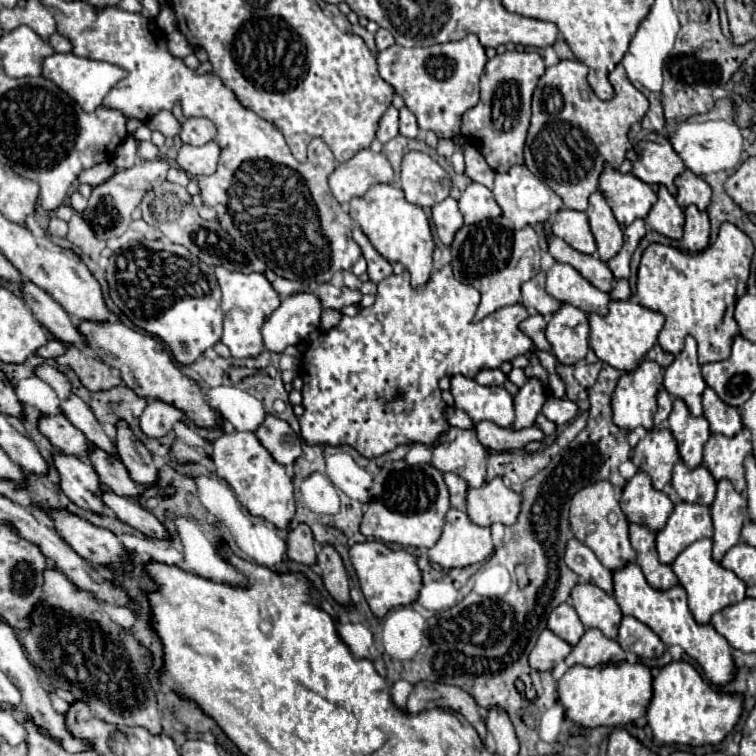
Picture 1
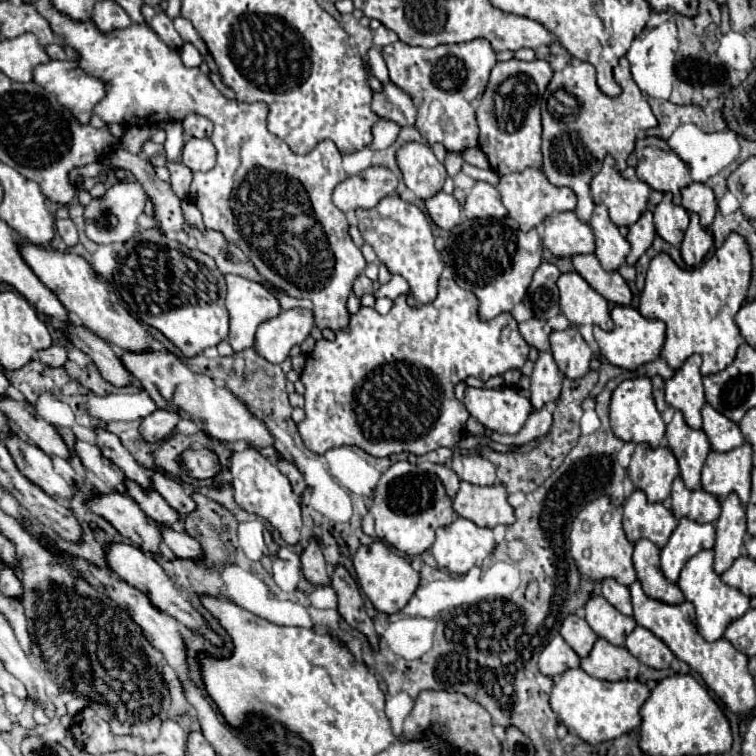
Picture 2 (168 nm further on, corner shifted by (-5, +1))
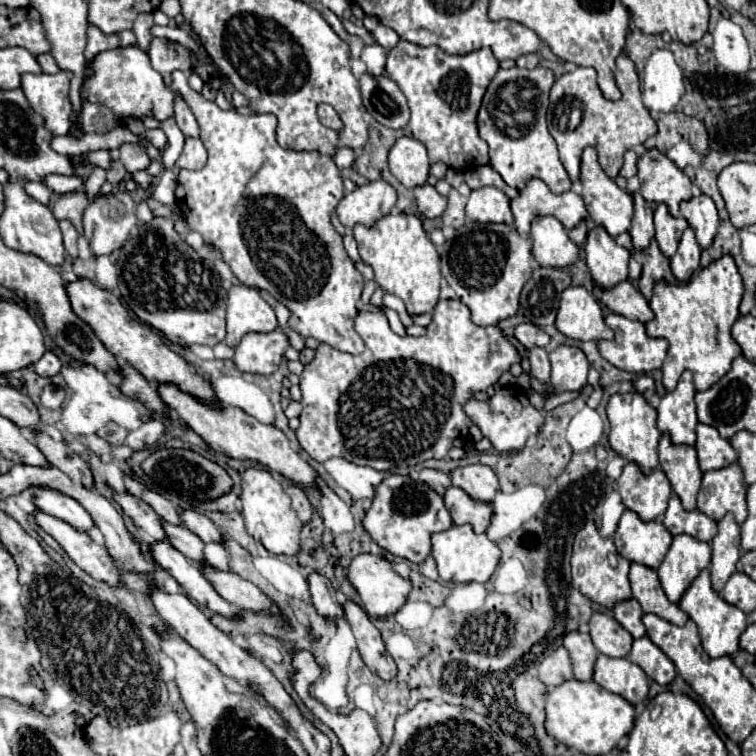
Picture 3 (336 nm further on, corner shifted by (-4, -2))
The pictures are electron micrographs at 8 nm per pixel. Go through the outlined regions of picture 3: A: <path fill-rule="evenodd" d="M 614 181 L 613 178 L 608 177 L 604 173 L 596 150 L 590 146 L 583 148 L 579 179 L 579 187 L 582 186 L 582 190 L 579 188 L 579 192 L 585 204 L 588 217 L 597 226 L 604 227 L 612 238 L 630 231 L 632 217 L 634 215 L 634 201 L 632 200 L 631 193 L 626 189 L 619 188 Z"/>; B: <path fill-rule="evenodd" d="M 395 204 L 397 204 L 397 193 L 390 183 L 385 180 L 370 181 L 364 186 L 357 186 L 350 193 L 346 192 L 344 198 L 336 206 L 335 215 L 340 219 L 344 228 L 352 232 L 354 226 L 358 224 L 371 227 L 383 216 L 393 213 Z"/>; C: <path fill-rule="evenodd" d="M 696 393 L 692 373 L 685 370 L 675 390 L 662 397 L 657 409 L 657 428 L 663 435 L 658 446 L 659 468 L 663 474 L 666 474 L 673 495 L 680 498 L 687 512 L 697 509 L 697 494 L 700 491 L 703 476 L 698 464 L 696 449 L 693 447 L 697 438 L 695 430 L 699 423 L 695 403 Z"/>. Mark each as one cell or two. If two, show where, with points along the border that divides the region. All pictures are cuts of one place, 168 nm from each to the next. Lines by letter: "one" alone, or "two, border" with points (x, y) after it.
A: one
B: one
C: two, border (662, 434), (664, 433), (676, 444), (692, 446)

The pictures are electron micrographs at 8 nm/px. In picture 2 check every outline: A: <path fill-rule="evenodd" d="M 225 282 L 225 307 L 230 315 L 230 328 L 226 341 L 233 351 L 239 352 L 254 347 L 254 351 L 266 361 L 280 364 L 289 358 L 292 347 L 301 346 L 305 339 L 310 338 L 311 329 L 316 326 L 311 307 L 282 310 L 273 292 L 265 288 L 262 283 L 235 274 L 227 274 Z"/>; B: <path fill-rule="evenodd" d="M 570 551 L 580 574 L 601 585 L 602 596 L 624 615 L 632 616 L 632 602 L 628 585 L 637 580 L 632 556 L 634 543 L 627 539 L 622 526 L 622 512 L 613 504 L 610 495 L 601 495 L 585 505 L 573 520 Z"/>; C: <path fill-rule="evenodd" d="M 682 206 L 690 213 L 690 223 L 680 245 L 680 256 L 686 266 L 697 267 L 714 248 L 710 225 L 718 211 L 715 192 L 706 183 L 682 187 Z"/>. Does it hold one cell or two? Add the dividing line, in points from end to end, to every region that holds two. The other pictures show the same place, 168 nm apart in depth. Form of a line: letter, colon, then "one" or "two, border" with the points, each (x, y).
A: two, border (281, 309), (274, 317), (268, 318), (256, 329), (254, 346)
B: two, border (597, 582), (603, 578), (611, 577), (627, 586)
C: two, border (690, 213), (694, 211), (698, 215), (699, 221), (709, 228)

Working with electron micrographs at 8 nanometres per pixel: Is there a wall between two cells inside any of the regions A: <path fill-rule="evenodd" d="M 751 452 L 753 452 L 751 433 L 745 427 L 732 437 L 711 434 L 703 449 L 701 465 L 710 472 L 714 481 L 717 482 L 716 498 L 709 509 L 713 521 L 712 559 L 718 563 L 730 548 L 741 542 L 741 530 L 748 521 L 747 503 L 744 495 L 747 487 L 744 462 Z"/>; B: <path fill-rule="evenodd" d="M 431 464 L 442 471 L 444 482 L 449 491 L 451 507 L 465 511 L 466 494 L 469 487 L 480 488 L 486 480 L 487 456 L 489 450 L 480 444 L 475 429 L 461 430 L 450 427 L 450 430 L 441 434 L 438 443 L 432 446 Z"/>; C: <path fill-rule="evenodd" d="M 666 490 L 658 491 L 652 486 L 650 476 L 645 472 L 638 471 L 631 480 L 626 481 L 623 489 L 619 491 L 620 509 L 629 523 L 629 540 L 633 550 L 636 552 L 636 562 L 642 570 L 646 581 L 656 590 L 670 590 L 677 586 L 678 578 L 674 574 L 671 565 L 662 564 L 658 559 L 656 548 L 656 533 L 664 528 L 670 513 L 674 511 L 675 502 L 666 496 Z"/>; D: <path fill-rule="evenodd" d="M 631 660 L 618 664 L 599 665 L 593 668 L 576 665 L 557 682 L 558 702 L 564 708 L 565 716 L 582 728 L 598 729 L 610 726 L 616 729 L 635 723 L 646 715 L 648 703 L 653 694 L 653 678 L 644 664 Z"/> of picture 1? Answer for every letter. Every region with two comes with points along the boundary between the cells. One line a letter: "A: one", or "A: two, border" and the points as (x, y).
A: two, border (717, 482), (720, 479), (727, 479), (743, 494)
B: two, border (443, 473), (448, 471), (456, 473), (465, 481), (468, 487)
C: two, border (629, 524), (640, 523), (655, 533)
D: one

